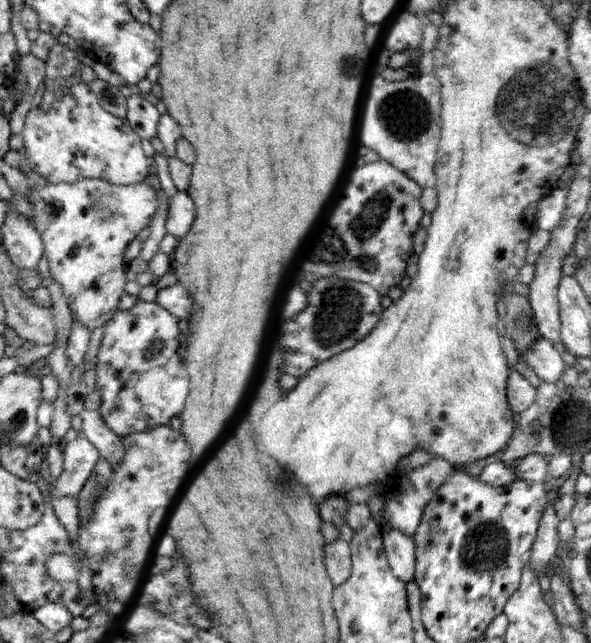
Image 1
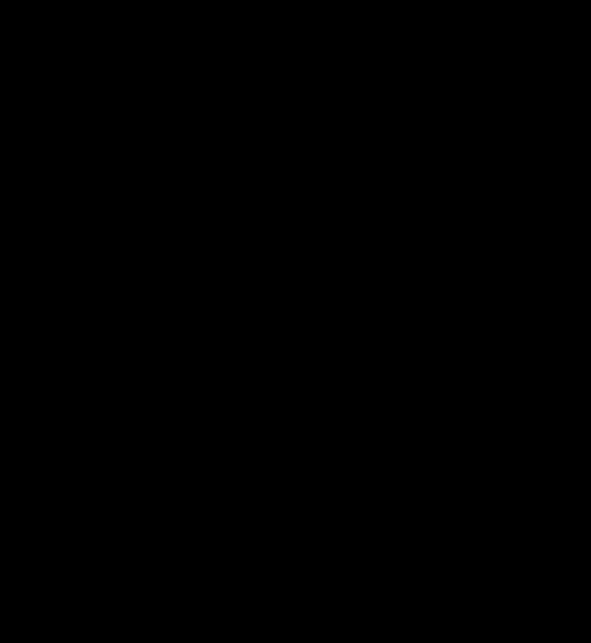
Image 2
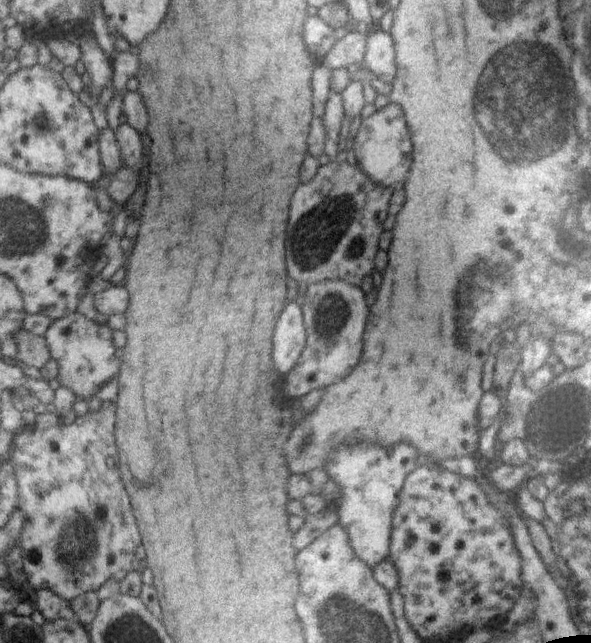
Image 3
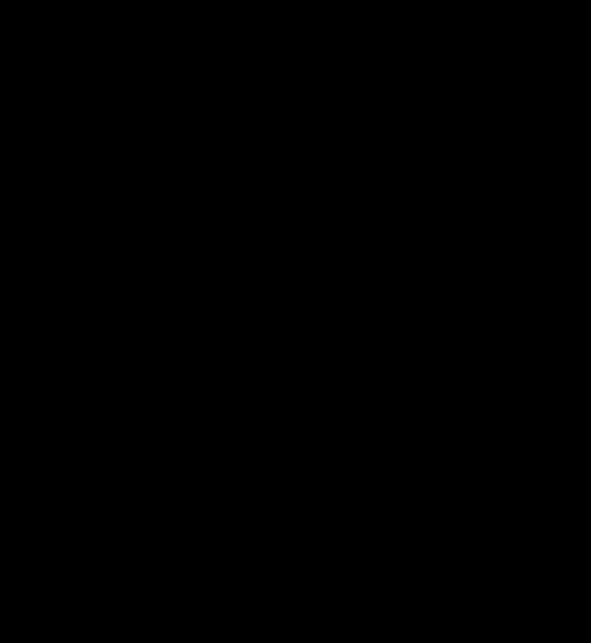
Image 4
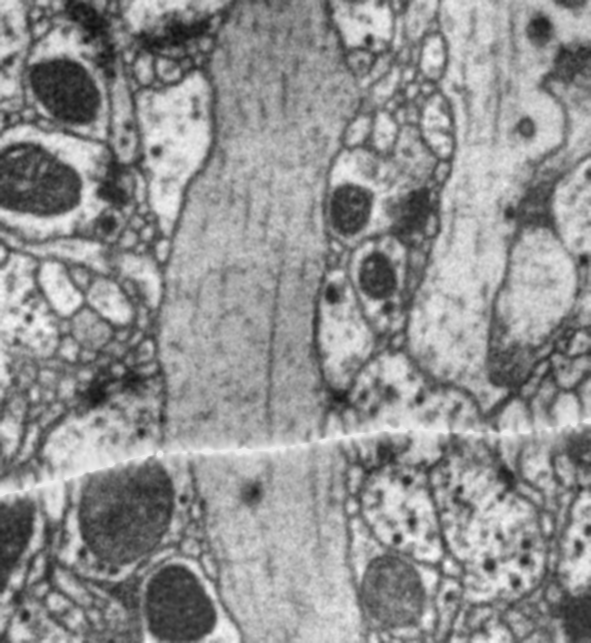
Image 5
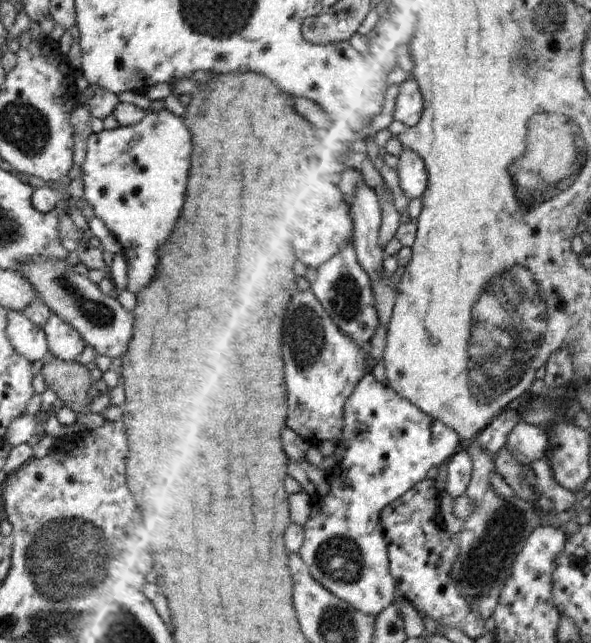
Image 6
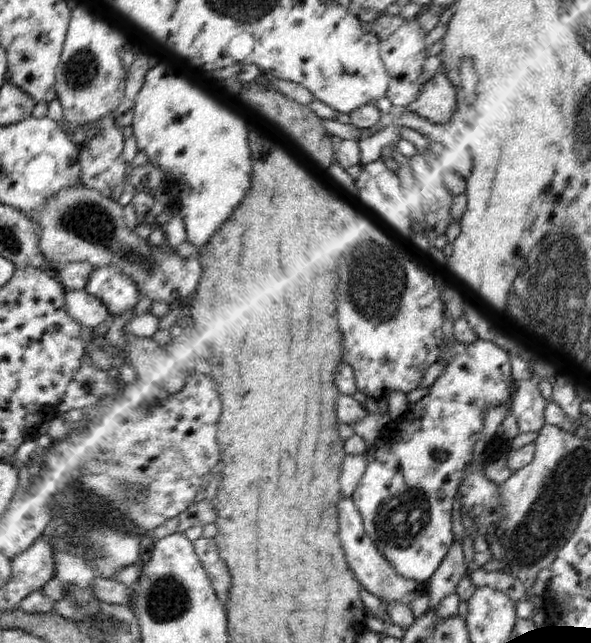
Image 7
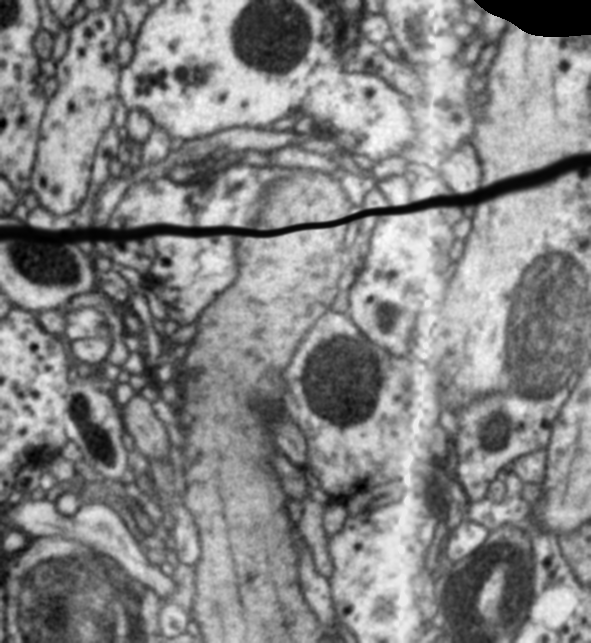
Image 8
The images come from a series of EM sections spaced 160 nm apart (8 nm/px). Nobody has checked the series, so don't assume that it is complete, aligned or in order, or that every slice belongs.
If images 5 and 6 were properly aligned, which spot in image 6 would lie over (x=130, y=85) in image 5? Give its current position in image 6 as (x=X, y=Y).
(x=92, y=132)

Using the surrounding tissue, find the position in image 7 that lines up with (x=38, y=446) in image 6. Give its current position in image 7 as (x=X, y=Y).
(x=81, y=412)

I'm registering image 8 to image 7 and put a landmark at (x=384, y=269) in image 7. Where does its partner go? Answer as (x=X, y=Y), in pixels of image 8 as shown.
(x=347, y=364)

